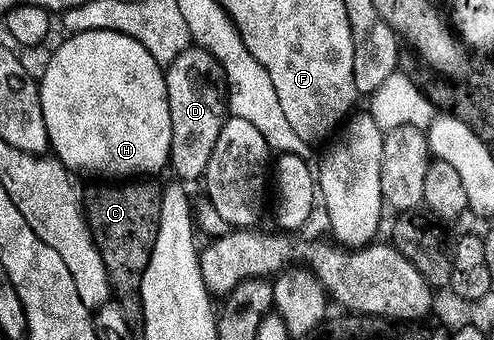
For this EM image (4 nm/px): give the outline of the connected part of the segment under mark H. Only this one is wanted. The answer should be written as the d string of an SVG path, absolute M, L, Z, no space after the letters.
M88 31L71 34L51 55L38 84L49 148L69 172L112 179L114 175L144 177L169 164L172 142L169 101L163 66L142 43L120 32Z

